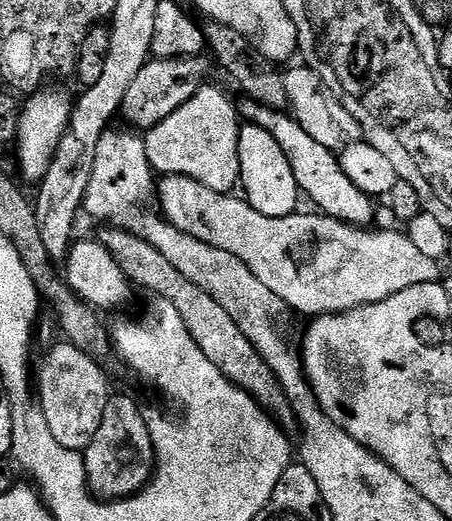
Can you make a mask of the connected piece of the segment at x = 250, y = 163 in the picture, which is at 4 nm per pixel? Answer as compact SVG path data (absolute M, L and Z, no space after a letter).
M245 124L241 126L238 141L241 188L256 211L270 218L289 217L299 208L300 192L290 163L274 137L264 129Z

